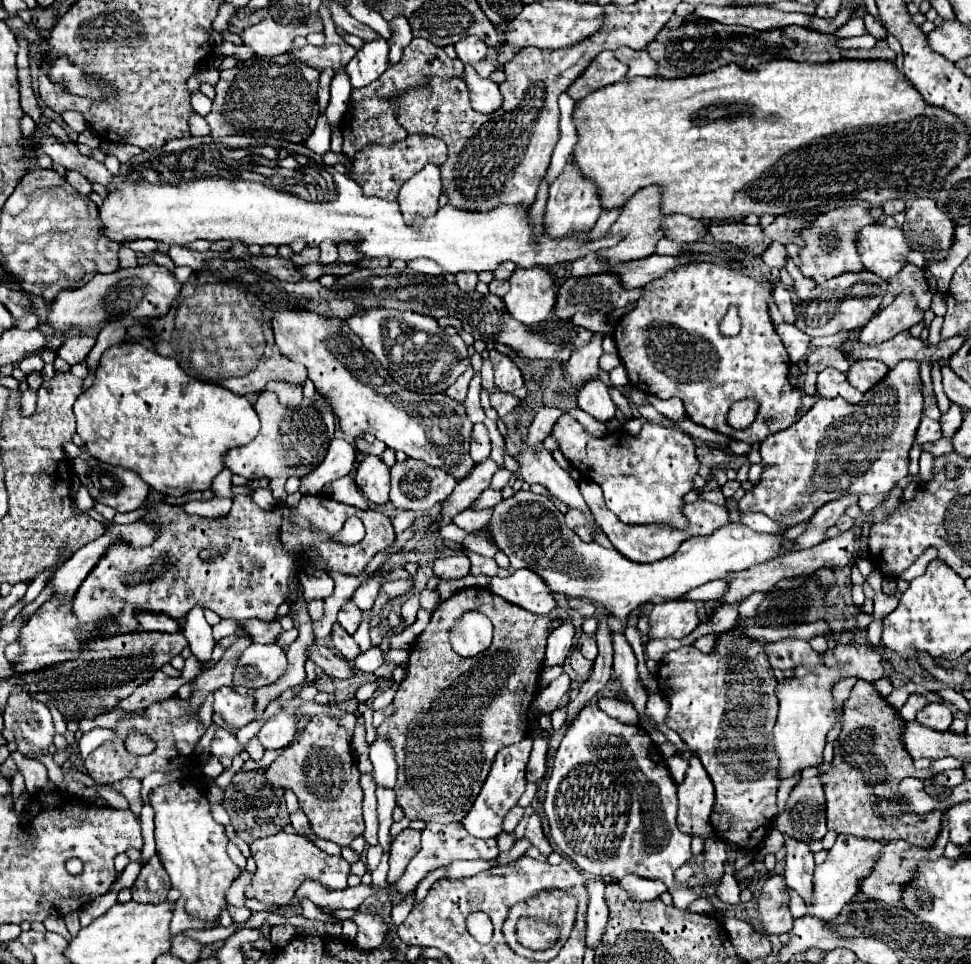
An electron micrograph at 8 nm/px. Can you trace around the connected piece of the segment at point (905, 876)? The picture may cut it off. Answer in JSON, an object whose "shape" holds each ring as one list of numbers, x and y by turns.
{"shape":[[944,819,944,827,942,827,942,835,936,839,932,849,918,849,908,845,906,841,890,841,882,847,882,855,878,857,878,863,874,865,874,871,870,871,870,875,866,879,862,879,860,883,860,891,868,897,868,899,880,899,888,905,900,907,900,889,902,885,906,885,910,881,910,875,914,875,914,867,918,867,920,861,924,859,938,859,944,855,944,847,948,843,948,827,946,827,946,819]]}

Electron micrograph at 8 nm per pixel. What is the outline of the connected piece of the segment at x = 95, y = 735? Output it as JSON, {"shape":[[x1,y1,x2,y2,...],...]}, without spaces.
{"shape":[[92,729,90,733,82,735,82,739,78,741,78,745,80,745,80,755,86,757,86,755,90,755,96,747,100,747,102,743,114,741,114,735,116,735,114,729]]}

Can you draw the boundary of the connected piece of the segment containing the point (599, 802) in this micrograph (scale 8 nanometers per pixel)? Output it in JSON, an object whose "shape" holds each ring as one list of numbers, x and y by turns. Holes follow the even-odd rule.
{"shape":[[586,705,560,741,542,807,550,825,552,841,560,847,562,855,570,859,576,867,606,881,622,879,628,873,644,879,662,881,674,899,674,907,688,909,694,901,702,899,702,895,698,895,688,885,678,885,674,873,678,867,682,867,682,863,686,863,686,859,691,859,692,837,682,833,676,825,676,783,668,775,668,769,662,761,664,757,644,729,640,729,638,725,624,725,618,719,608,717,604,711,598,709,598,705],[638,775,646,781,642,787,640,783,634,783],[658,825,666,829,666,837,664,841,654,845,654,839,660,839,660,835,656,835,652,827]]}

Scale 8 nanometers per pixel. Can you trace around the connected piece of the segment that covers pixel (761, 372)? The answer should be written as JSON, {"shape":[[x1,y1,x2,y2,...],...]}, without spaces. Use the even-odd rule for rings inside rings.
{"shape":[[738,261,730,265,716,263,690,263,676,271,670,271,662,279,646,285,646,293,638,299,636,307,624,313,614,325,614,341,618,347,618,355,628,371,630,385,644,391,646,395,654,395,660,399,680,397,686,407,688,419,708,429,720,431,732,439,746,443,762,443,766,437,788,429,796,421,796,413,800,409,800,391,796,391,790,381,790,357,774,331,774,325,768,315,768,299,774,293,774,285,770,281,756,281,744,273],[730,305,738,305,742,329,734,337,724,337,720,333,720,323],[740,399,758,399,758,415,752,425,746,429,732,429,726,421,732,403],[772,417,774,423,766,425,764,419]]}

